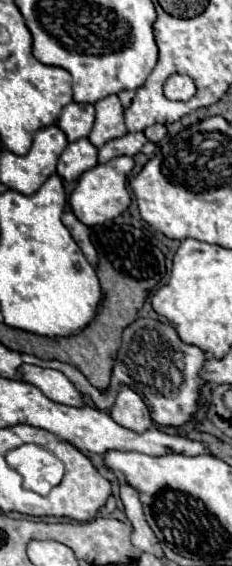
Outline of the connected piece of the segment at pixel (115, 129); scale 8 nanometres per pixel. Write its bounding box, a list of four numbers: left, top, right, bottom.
[88,94,128,148]

